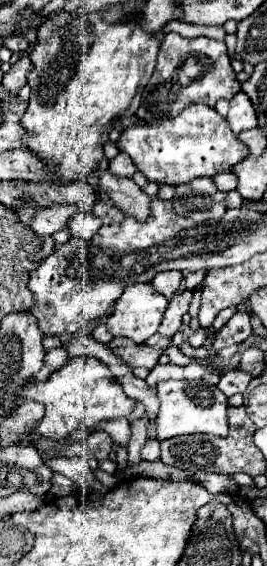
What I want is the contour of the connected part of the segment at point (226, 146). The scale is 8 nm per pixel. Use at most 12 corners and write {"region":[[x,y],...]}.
{"region":[[187,106],[135,124],[117,148],[157,184],[229,172],[249,156],[227,120]]}

